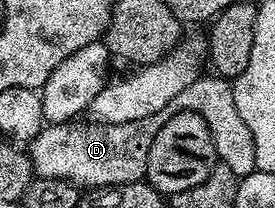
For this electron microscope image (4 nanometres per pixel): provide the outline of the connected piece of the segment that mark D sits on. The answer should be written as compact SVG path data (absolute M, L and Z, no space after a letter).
M220 75L212 76L198 77L195 83L191 83L191 87L187 87L187 91L179 91L179 95L175 95L175 99L171 99L163 111L155 111L155 115L147 115L147 119L135 119L135 123L46 124L27 145L34 174L47 179L70 181L78 187L90 185L93 191L142 180L147 171L147 155L151 155L151 143L155 143L155 135L159 135L159 127L163 127L171 115L191 111L203 115L209 124L211 139L215 139L215 151L224 165L231 167L239 179L247 176L257 169L255 139L247 129L247 123L243 123L239 107L235 107L232 84Z

